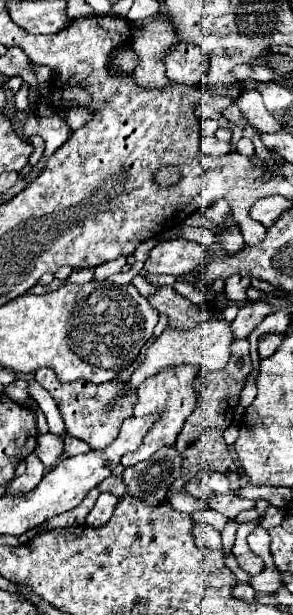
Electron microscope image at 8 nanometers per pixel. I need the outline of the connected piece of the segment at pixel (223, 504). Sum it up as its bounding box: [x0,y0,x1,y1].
[203,493,255,517]

